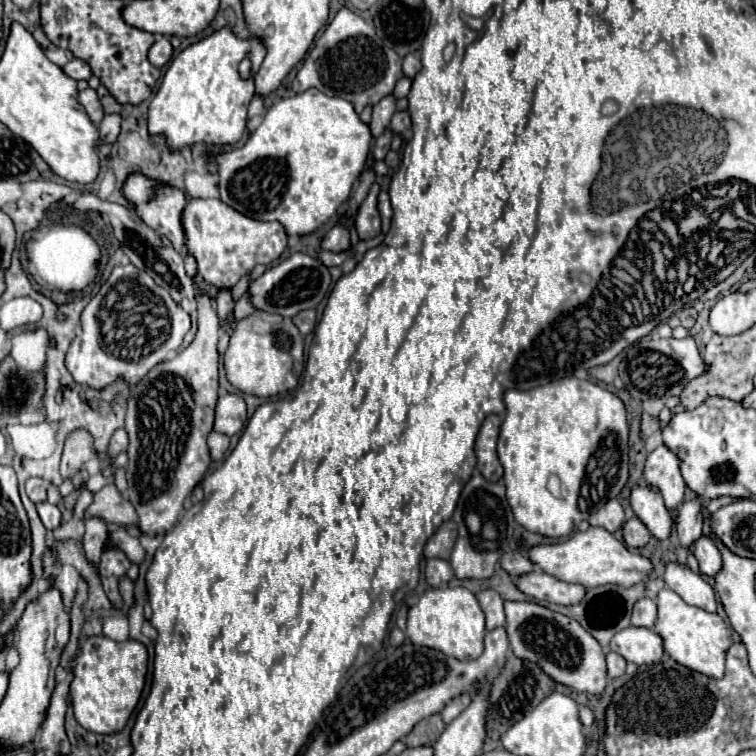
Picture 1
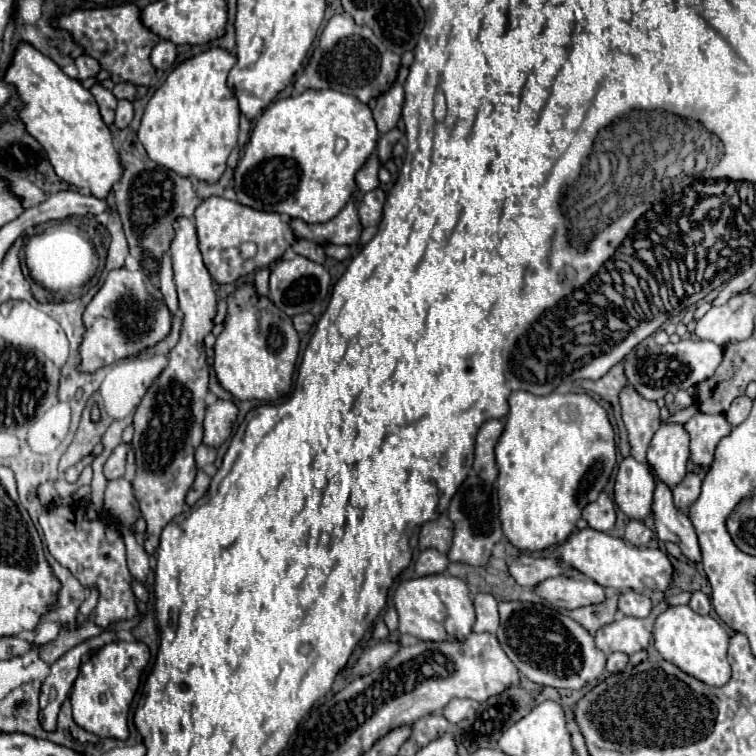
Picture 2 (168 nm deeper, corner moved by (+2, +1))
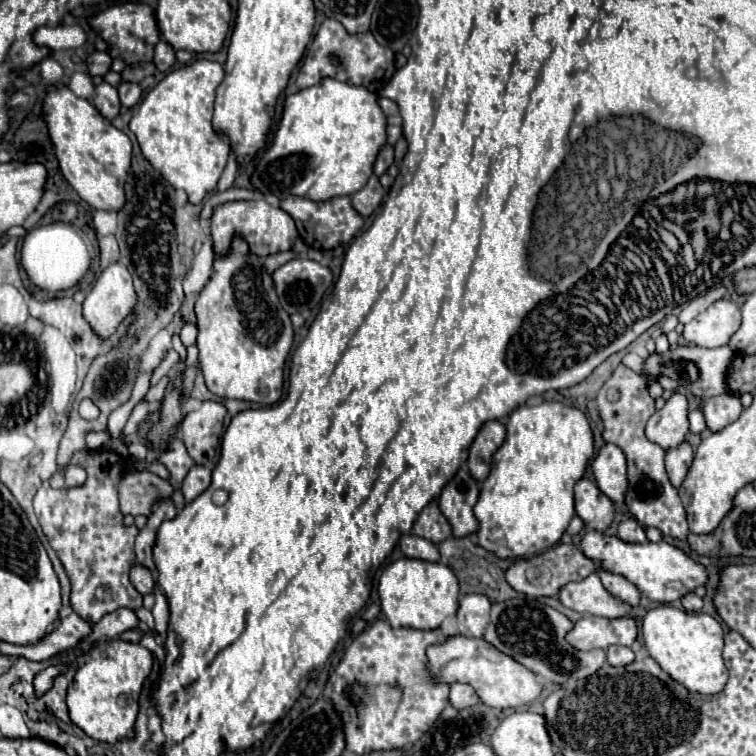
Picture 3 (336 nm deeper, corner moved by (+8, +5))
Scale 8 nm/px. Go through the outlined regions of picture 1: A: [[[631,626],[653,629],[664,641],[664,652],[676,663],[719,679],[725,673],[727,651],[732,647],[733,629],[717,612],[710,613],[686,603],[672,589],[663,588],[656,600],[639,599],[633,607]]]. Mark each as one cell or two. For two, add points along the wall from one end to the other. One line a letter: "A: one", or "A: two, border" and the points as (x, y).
A: two, border (655, 600), (657, 614), (653, 628)

